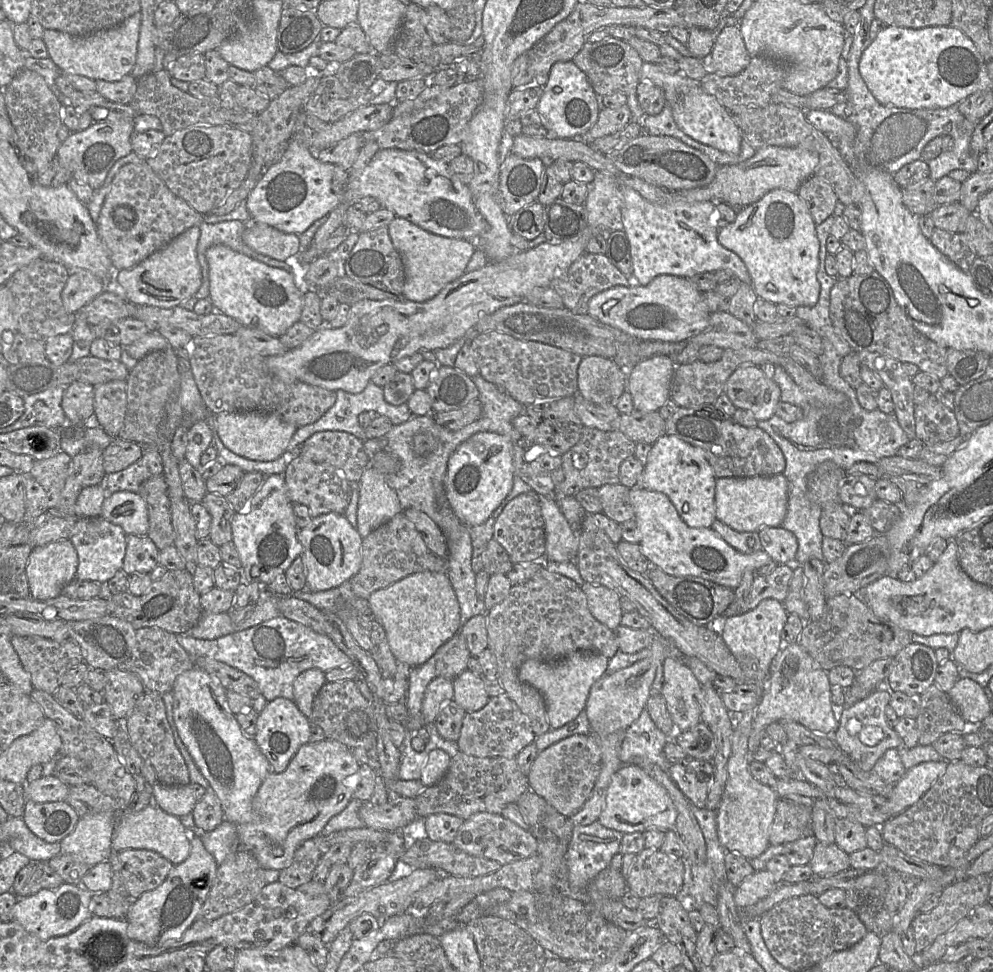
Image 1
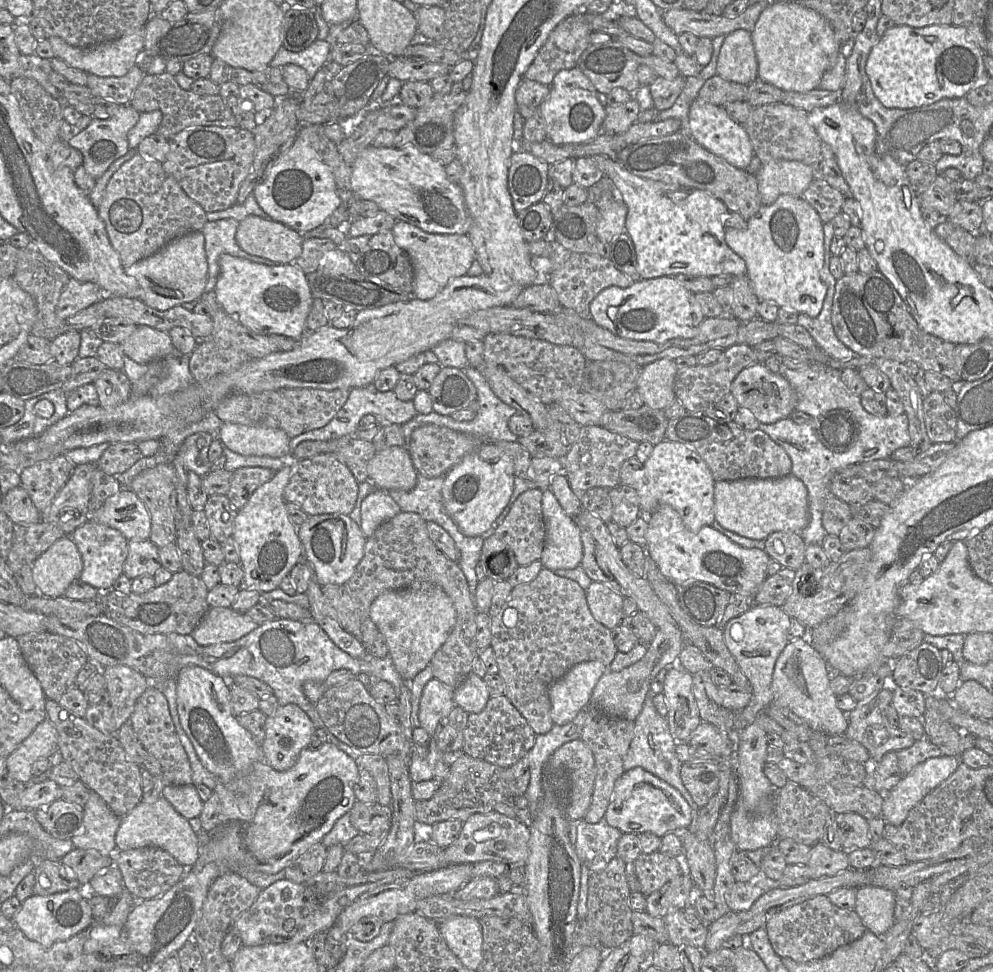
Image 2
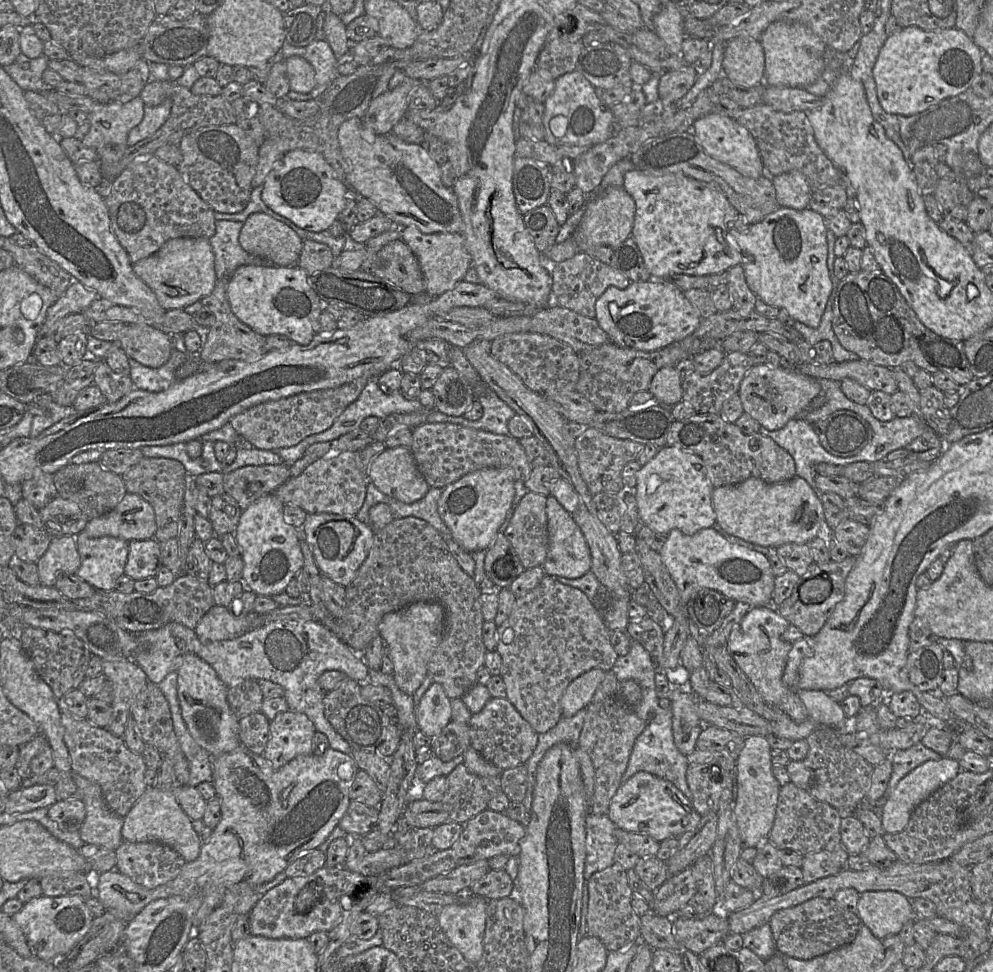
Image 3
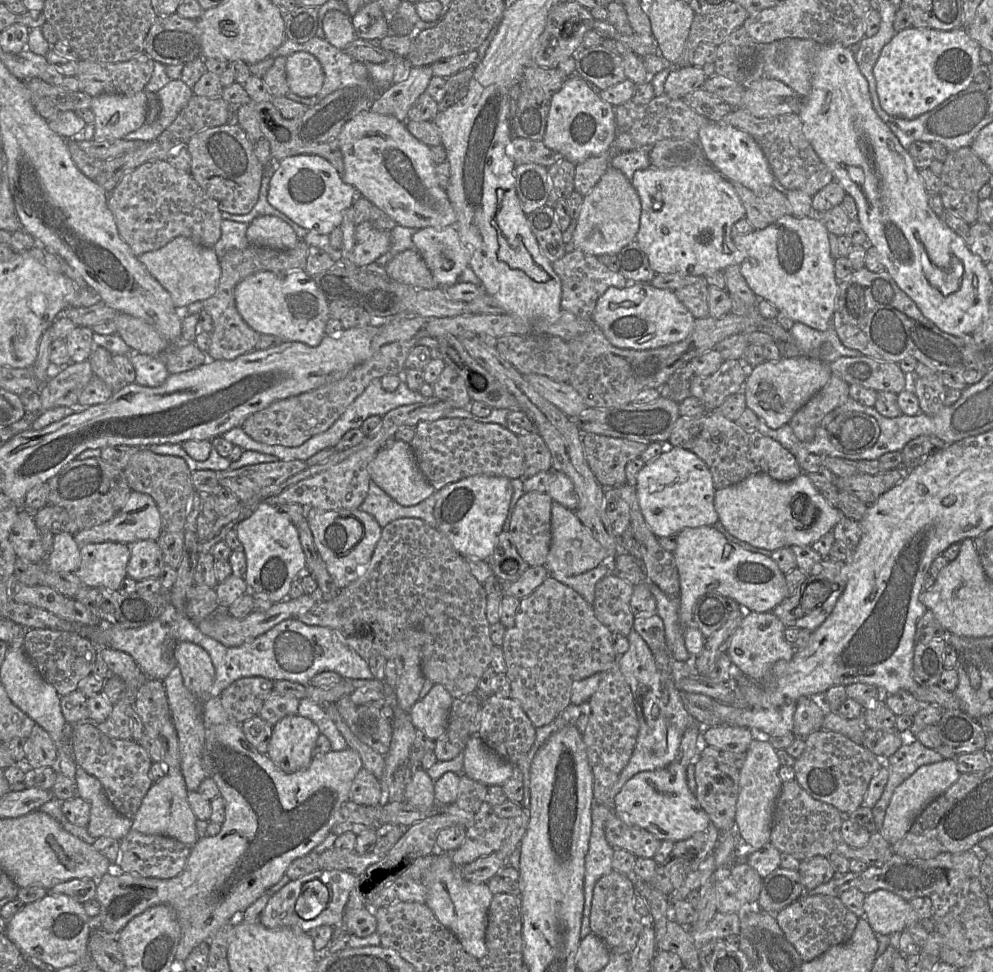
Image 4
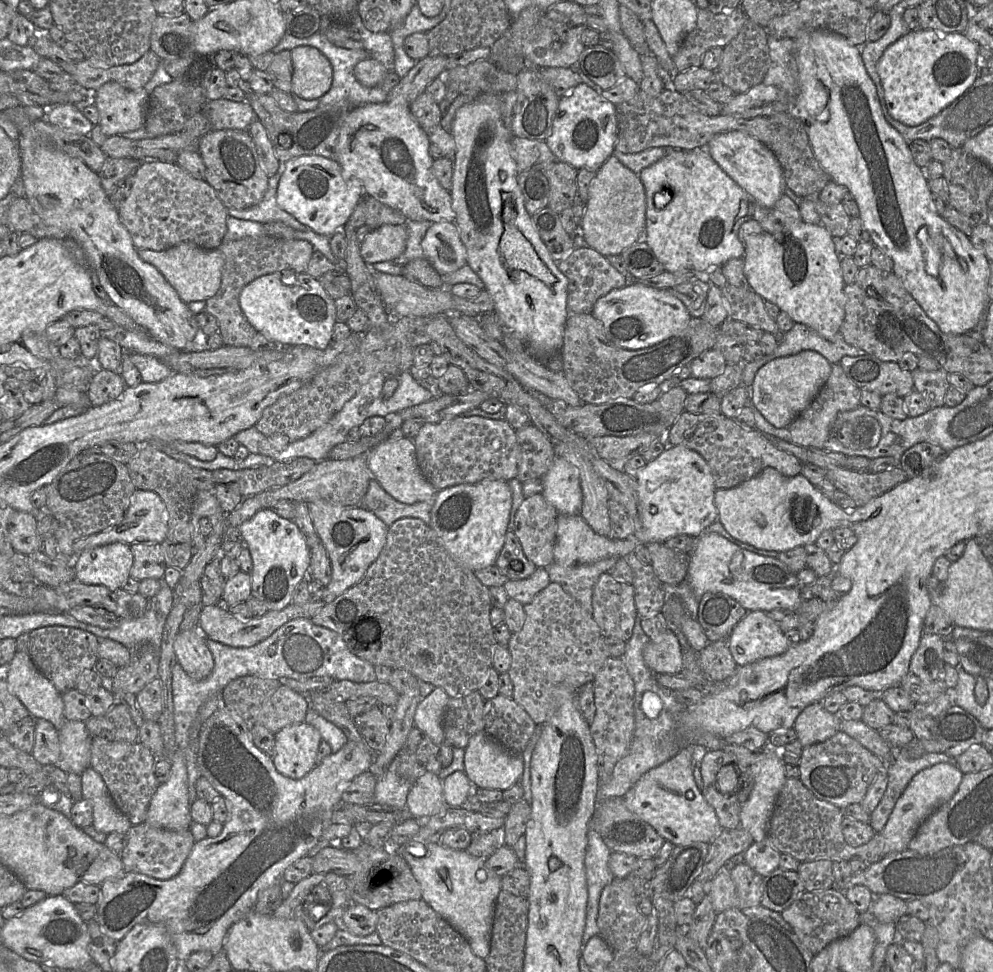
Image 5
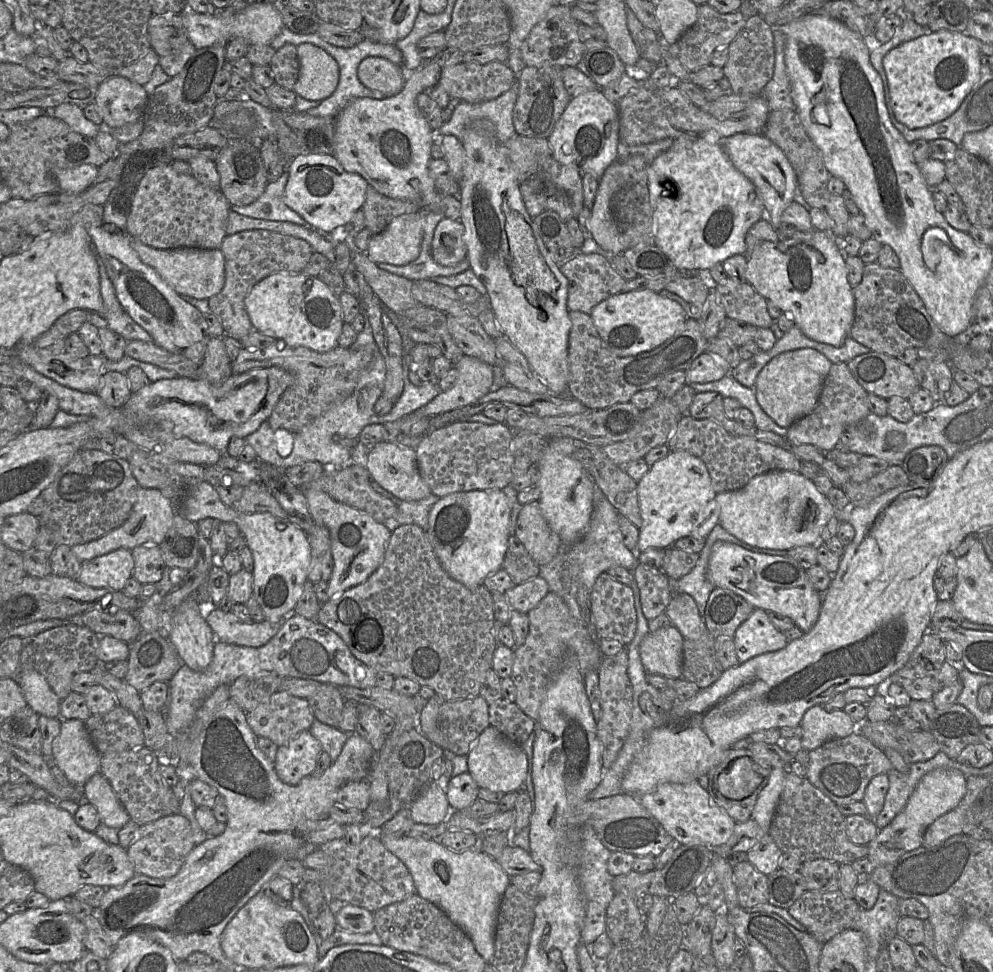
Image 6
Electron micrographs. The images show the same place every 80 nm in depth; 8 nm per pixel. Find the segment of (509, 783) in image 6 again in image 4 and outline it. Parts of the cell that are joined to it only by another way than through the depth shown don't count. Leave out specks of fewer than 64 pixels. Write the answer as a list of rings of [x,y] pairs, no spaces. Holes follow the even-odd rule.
[[[478,735],[470,737],[464,749],[463,772],[487,786],[502,786],[513,774],[515,765],[491,751]]]

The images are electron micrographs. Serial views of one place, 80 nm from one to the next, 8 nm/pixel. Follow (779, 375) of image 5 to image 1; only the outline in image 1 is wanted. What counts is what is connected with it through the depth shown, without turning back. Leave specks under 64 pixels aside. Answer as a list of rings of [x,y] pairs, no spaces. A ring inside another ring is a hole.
[[[756,365],[738,367],[727,379],[724,394],[736,408],[750,411],[757,421],[770,419],[775,414],[777,404],[781,401],[781,391],[777,383],[772,378],[767,378]]]

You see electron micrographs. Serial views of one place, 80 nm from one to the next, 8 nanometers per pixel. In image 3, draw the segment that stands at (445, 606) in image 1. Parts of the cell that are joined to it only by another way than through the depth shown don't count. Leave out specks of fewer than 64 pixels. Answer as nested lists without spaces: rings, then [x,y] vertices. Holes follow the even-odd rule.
[[[417,602],[383,616],[379,633],[390,651],[394,680],[404,693],[412,696],[427,676],[427,665],[442,640],[444,625],[445,610],[438,602]]]

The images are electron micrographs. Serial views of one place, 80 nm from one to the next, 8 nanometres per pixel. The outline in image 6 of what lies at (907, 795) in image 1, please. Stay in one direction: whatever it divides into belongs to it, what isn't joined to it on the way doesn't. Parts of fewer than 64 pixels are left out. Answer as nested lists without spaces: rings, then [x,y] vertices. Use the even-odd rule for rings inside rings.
[[[934,769],[925,774],[901,812],[869,842],[867,858],[872,868],[890,863],[922,846],[926,829],[938,817],[954,809],[966,794],[966,776],[958,770]]]

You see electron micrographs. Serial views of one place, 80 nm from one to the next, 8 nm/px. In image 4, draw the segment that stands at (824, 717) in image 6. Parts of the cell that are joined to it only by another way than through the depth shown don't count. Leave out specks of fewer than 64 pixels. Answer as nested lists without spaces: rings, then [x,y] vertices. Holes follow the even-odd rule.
[[[821,695],[801,696],[796,702],[795,712],[793,716],[793,733],[795,736],[805,739],[811,733],[821,730],[826,712],[831,711],[827,709]]]

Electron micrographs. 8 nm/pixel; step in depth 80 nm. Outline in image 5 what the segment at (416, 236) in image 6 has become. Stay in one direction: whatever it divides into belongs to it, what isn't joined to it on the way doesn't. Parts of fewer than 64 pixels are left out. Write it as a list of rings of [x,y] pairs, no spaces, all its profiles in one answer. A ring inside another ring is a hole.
[[[382,225],[371,230],[360,245],[360,253],[368,265],[393,261],[406,248],[407,230],[404,225]]]

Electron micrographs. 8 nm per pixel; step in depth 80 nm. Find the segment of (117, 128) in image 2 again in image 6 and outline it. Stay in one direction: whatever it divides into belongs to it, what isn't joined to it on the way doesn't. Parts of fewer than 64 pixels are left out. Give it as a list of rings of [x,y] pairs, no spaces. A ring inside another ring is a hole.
[[[114,76],[98,86],[95,104],[103,123],[112,129],[143,118],[148,98],[143,85]]]

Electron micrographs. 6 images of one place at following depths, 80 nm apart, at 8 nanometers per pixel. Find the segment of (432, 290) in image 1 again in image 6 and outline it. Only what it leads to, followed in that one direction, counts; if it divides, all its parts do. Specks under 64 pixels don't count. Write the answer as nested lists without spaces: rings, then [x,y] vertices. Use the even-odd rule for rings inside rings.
[[[443,218],[438,223],[432,240],[432,256],[438,264],[455,265],[467,258],[464,231],[460,221]]]

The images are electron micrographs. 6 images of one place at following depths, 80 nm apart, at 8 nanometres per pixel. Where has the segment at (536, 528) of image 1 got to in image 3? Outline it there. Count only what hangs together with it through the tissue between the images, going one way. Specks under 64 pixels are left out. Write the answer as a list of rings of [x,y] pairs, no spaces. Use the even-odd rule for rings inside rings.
[[[528,491],[503,532],[525,569],[542,566],[548,547],[547,496]]]

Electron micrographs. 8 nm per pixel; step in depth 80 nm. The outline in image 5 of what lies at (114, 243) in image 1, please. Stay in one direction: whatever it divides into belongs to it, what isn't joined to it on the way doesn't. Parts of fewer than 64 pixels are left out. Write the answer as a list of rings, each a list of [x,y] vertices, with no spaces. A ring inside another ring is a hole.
[[[161,161],[142,162],[133,173],[129,195],[117,211],[134,247],[153,251],[166,250],[181,242],[191,242],[204,249],[218,249],[226,233],[226,219],[229,216],[228,208],[210,184],[192,177],[173,162]]]

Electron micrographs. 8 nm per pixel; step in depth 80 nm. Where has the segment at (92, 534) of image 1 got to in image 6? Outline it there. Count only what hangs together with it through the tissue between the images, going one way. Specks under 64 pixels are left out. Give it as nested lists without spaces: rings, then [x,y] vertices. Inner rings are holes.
[[[120,548],[81,563],[78,581],[92,588],[122,591],[132,577],[134,560],[131,550]]]

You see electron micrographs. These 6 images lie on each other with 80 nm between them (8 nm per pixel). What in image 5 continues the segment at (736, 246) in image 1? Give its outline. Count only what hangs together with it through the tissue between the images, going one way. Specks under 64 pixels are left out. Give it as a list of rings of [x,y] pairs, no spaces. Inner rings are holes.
[[[800,220],[777,234],[763,232],[749,235],[742,240],[745,253],[744,275],[750,289],[765,301],[776,304],[795,323],[801,323],[816,331],[825,339],[833,338],[839,333],[845,317],[846,296],[845,283],[842,277],[840,259],[837,257],[832,235],[824,226],[814,225]]]

